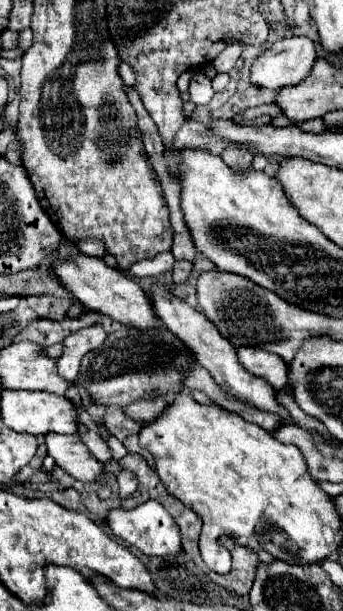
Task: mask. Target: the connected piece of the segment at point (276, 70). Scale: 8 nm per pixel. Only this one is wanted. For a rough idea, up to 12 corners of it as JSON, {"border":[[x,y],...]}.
{"border":[[305,36],[275,42],[251,68],[251,82],[303,82],[317,60]]}

